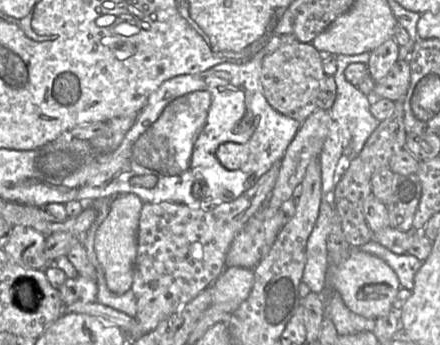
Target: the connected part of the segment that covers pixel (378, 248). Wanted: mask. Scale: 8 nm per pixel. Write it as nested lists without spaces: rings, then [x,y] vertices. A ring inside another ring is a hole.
[[[376,241],[362,245],[360,249],[384,260],[396,273],[402,288],[412,291],[414,277],[421,268],[423,261],[413,255],[397,255]]]

